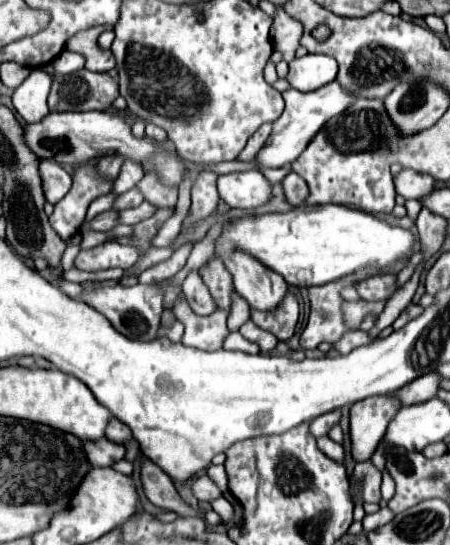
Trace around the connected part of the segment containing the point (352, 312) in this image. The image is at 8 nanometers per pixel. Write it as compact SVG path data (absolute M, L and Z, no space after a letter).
M361 301L361 303L345 303L345 319L347 319L347 325L351 329L359 329L361 321L365 319L365 315L379 315L383 311L385 303L367 303L367 301Z

